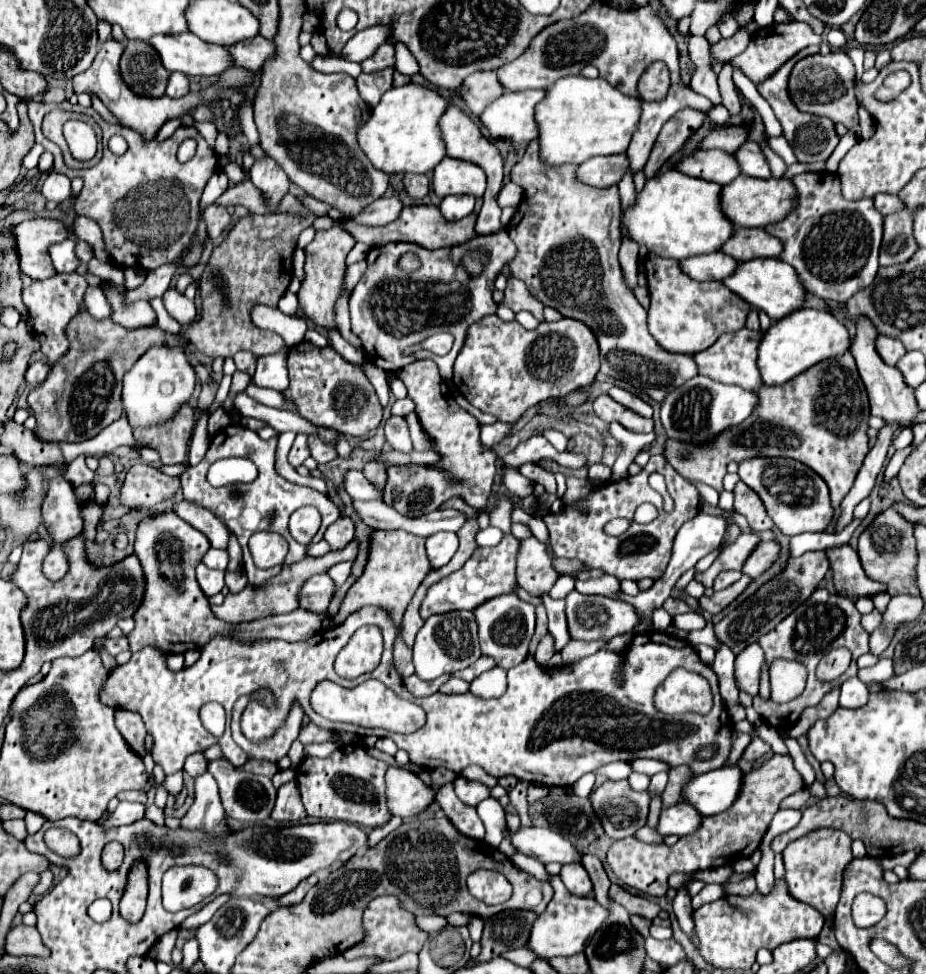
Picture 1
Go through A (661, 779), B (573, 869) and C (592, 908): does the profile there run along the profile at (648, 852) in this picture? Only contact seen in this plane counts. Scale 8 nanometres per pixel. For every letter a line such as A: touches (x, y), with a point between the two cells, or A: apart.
A: apart
B: apart
C: apart

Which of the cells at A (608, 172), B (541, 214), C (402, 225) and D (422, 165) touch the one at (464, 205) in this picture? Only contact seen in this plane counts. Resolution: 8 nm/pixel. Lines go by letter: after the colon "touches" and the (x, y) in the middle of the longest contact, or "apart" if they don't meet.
A: apart
B: apart
C: touches (452, 220)
D: apart

